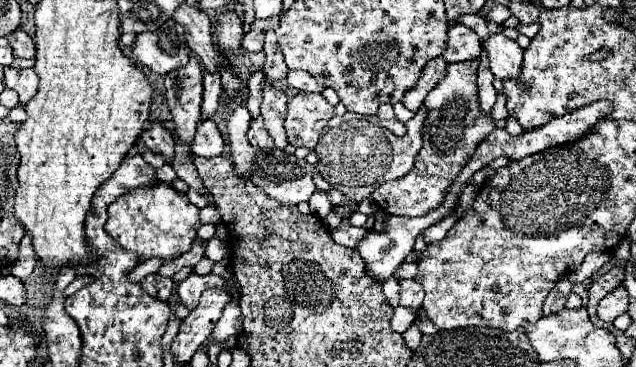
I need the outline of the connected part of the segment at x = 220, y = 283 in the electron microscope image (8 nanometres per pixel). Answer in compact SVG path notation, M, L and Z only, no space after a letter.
M192 273L188 279L184 279L184 281L180 283L178 295L180 295L182 303L184 303L188 309L194 309L194 307L198 305L198 301L200 301L202 291L206 291L206 289L222 289L222 287L228 287L228 281L222 279L222 277L218 277L218 275L212 275L212 273L210 273L210 275L200 277L200 275Z

